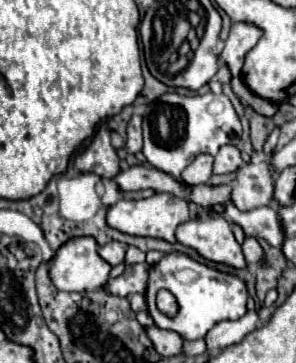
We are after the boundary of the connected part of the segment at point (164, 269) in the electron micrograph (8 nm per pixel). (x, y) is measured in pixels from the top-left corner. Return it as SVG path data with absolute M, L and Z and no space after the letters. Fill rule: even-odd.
M172 252L172 254L166 254L154 266L150 266L150 278L148 278L148 286L146 286L148 314L152 316L156 326L178 332L184 340L204 338L206 332L214 324L218 324L222 320L242 318L246 314L246 300L248 300L248 290L246 290L244 280L240 280L234 274L226 274L226 272L210 268L202 262L196 262L186 254ZM186 272L192 272L192 274L186 274ZM162 288L170 290L178 300L180 310L178 310L176 318L168 318L156 308L156 292Z

